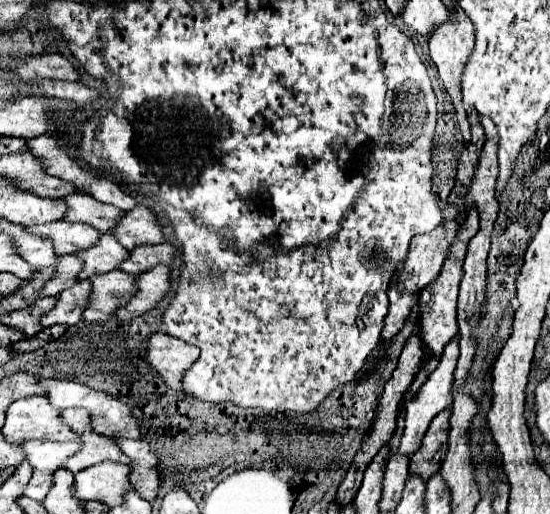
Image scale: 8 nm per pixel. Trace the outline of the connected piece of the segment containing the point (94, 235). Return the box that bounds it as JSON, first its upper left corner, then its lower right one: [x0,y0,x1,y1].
[23,221,99,255]

